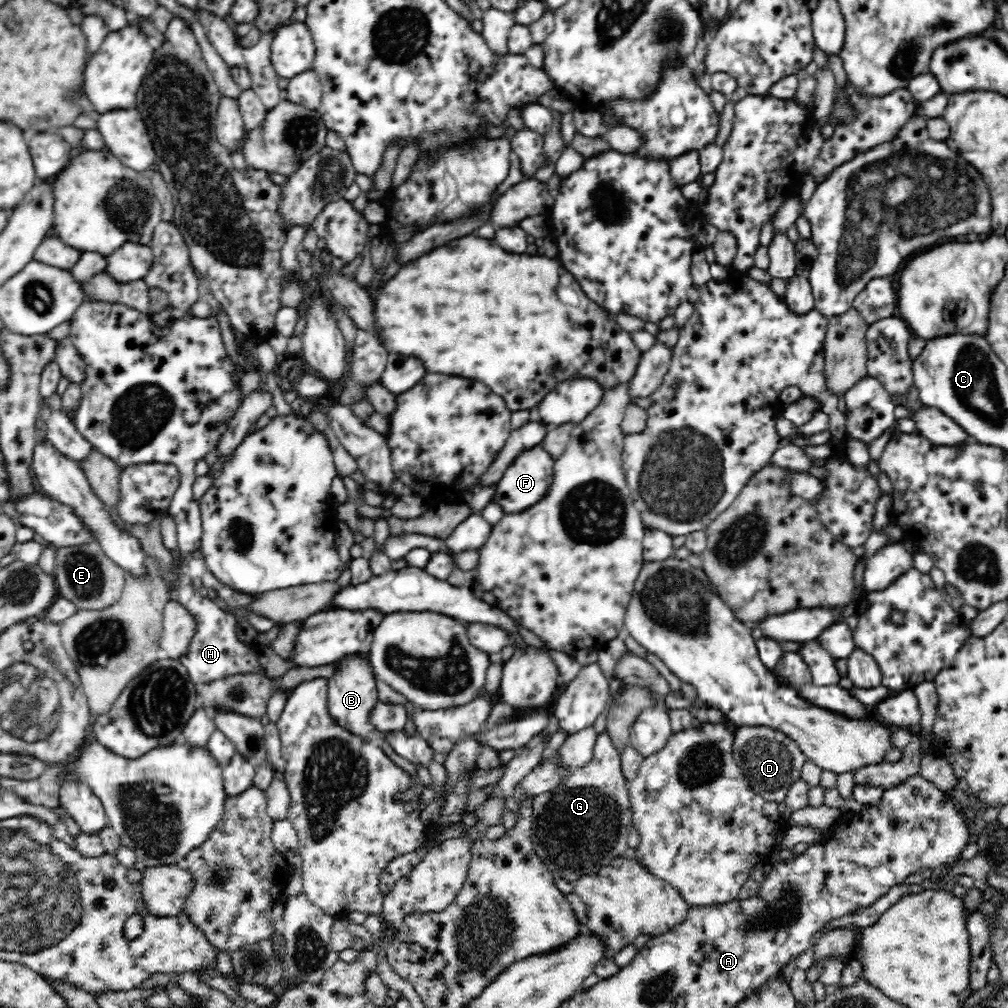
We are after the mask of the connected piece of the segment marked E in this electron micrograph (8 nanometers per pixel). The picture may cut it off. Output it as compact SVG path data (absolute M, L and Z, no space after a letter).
M98 542L82 546L55 549L55 566L52 575L55 577L58 597L73 602L78 610L102 610L120 600L124 588L125 570L106 556Z

